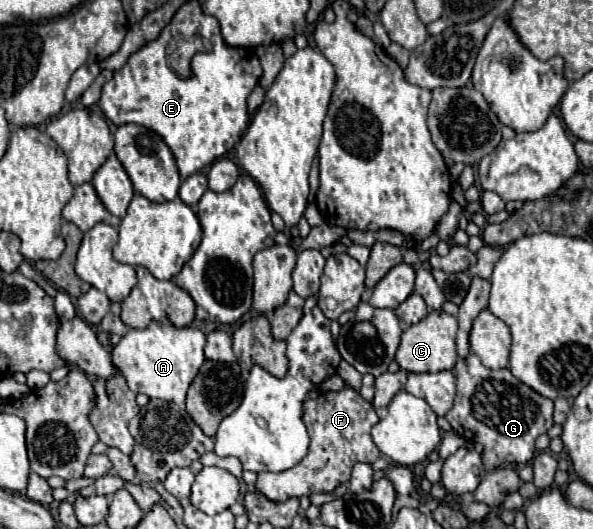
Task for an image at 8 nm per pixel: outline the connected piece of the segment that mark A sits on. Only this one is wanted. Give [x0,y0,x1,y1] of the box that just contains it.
[113,323,207,403]

